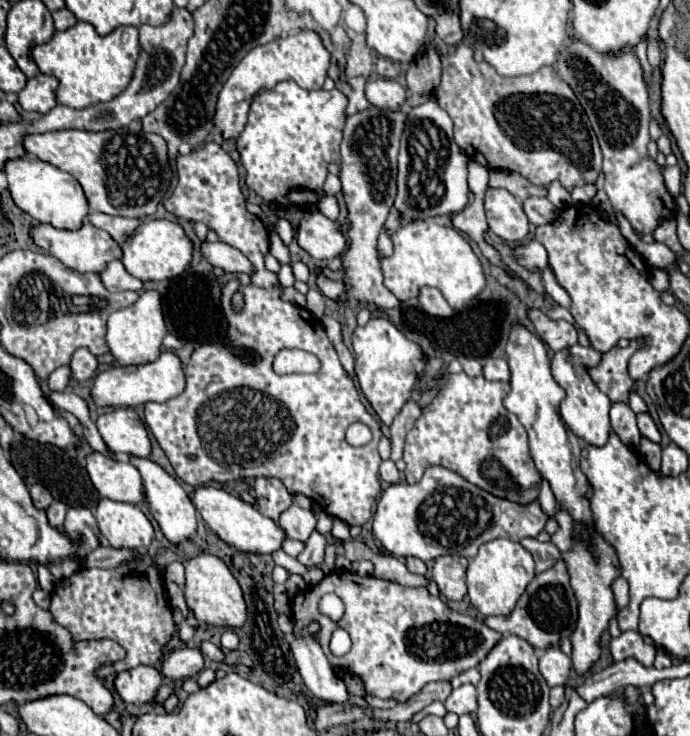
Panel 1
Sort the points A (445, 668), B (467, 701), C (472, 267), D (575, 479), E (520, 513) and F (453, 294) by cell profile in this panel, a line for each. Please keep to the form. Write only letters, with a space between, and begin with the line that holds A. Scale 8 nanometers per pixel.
A
B
C F
D
E

